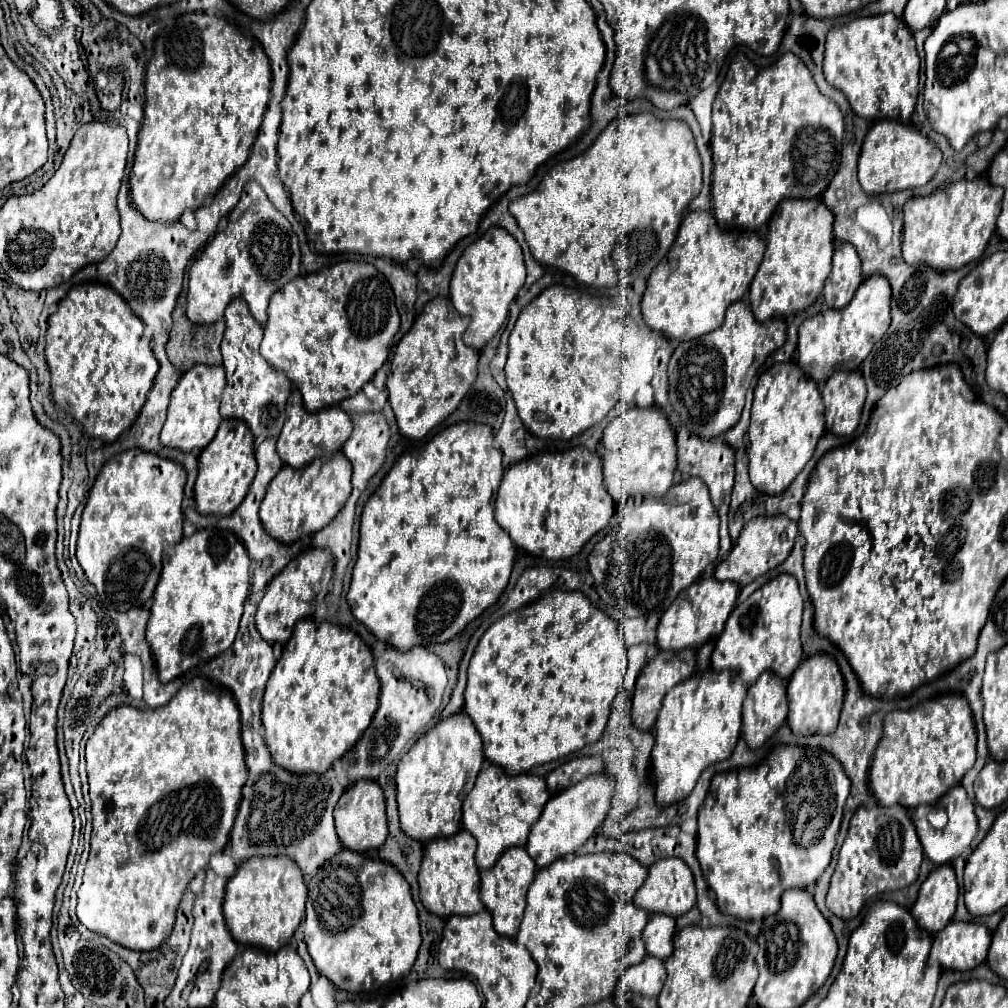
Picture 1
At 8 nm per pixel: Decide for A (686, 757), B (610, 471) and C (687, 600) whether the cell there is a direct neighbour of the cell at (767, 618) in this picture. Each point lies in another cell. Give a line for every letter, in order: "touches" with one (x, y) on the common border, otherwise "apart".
A: touches (734, 672)
B: apart
C: touches (725, 624)

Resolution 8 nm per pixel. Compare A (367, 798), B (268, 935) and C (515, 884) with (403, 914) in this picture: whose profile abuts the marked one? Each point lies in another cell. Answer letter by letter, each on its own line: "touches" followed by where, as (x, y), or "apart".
A: touches (354, 851)
B: touches (305, 902)
C: apart

